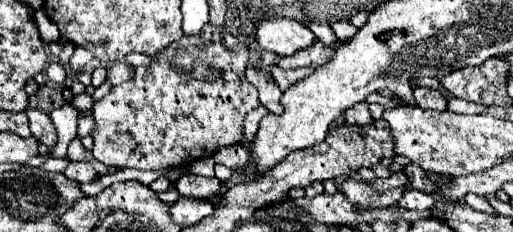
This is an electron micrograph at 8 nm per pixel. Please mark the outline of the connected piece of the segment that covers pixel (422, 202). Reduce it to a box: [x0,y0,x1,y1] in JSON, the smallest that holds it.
[399,188,433,210]

